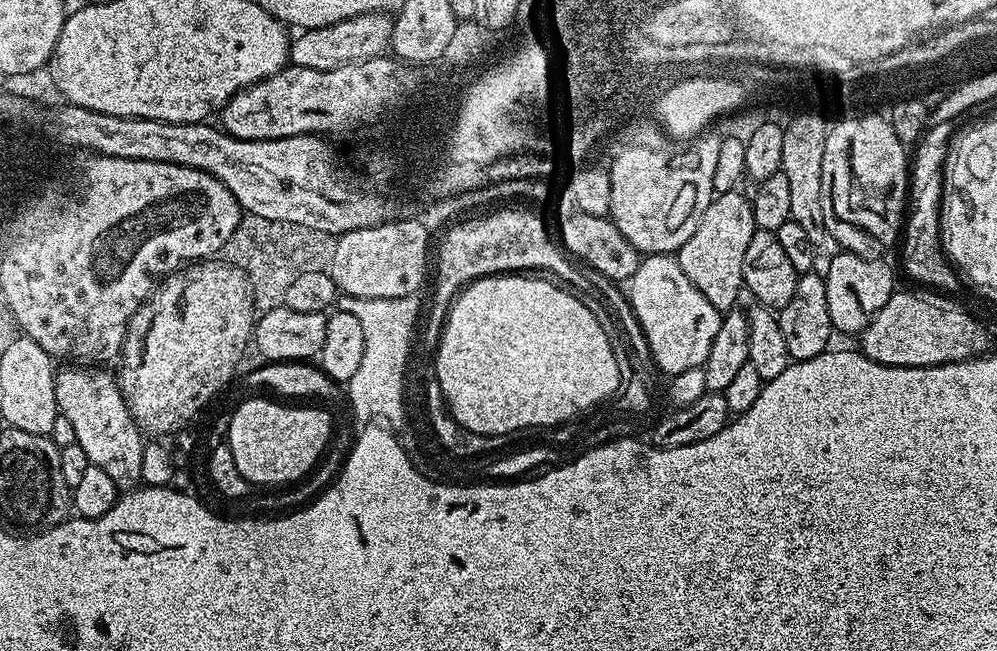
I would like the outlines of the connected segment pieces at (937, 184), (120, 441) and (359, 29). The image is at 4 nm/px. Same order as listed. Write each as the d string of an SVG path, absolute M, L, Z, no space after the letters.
M946 121L941 124L932 124L931 127L924 132L922 139L915 145L916 156L914 152L914 159L910 164L910 211L906 216L906 223L902 228L902 244L904 240L904 272L912 280L917 280L920 284L929 284L932 288L941 288L944 292L956 292L960 288L961 277L958 275L957 269L954 267L951 260L948 259L948 253L944 250L944 241L940 238L940 198L944 195L944 158L948 154L948 146L954 135L953 122Z
M64 366L56 373L56 407L59 415L76 424L76 443L89 450L116 448L116 456L132 466L139 465L141 429L128 412L115 375L96 366Z
M367 12L342 22L334 22L321 28L305 28L291 37L288 45L288 58L295 67L310 70L334 70L350 62L385 55L392 42L391 15L383 12Z

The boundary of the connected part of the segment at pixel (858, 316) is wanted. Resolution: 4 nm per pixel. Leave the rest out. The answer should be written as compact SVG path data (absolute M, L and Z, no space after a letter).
M837 251L837 256L828 264L824 276L826 302L830 306L830 322L837 333L863 333L864 327L886 306L886 302L897 291L896 276L892 268L880 258L859 256L853 252Z

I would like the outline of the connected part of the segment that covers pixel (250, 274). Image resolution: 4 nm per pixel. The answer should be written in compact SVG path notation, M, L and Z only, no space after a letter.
M246 214L241 217L234 233L224 243L222 254L227 263L247 274L253 307L263 314L283 307L287 287L299 275L306 274L307 271L329 271L336 246L337 237L331 232Z

